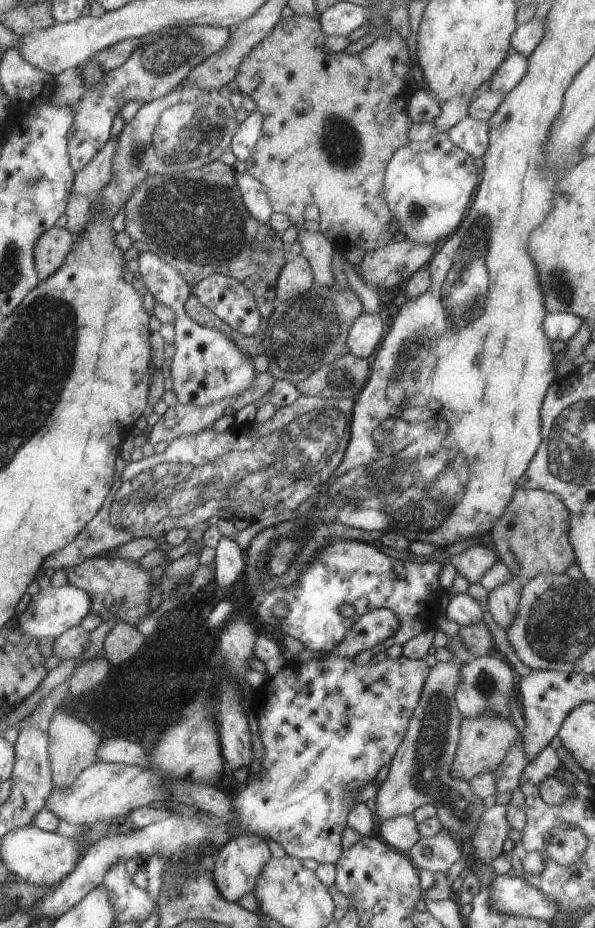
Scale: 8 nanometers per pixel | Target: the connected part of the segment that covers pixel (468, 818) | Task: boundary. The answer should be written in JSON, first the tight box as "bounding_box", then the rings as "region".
{"bounding_box":[376,660,484,840],"region":[[[460,660],[438,662],[430,668],[421,699],[410,719],[406,736],[391,760],[388,776],[377,790],[376,814],[380,822],[400,815],[411,815],[426,803],[436,807],[436,816],[444,829],[458,840],[472,838],[484,809],[482,799],[471,789],[469,782],[462,782],[451,775],[454,752],[460,740],[461,712],[456,706],[454,693],[460,682]]]}

